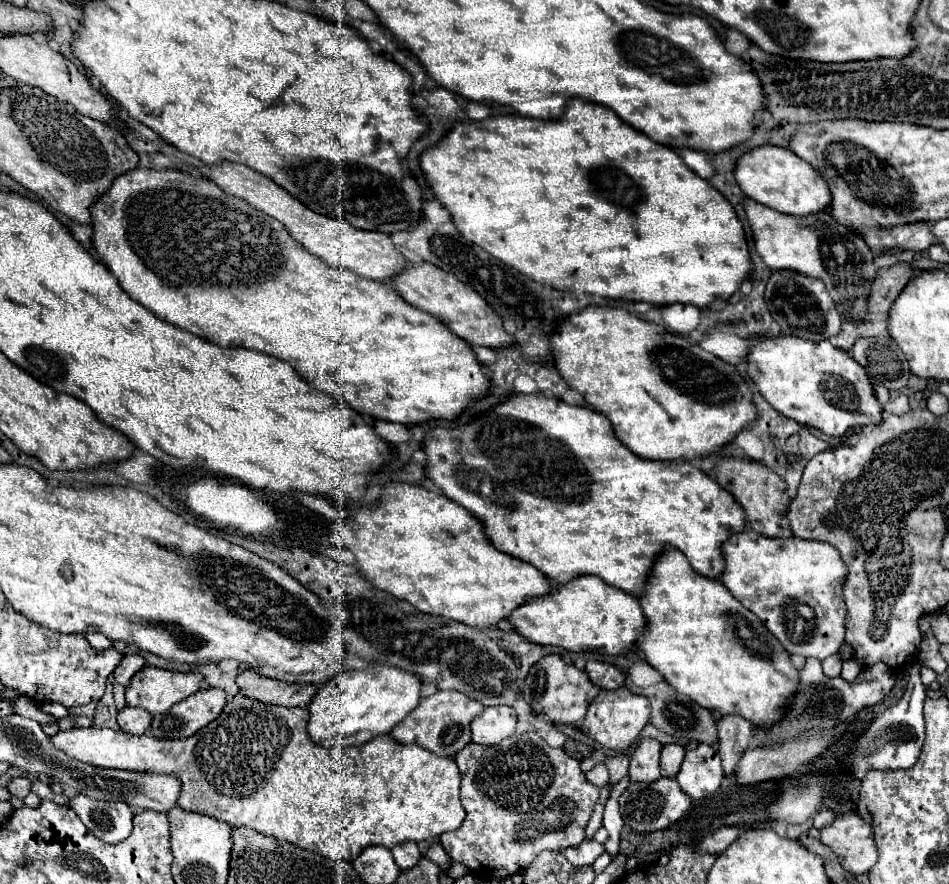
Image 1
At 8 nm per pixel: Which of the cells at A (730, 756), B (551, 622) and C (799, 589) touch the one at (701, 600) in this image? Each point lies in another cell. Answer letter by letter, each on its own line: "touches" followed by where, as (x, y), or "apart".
A: touches (741, 716)
B: touches (644, 620)
C: touches (755, 615)

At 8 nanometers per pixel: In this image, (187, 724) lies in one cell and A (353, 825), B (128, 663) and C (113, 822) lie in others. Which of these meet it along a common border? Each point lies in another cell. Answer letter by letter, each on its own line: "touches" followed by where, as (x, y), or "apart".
A: touches (195, 732)
B: apart
C: apart

